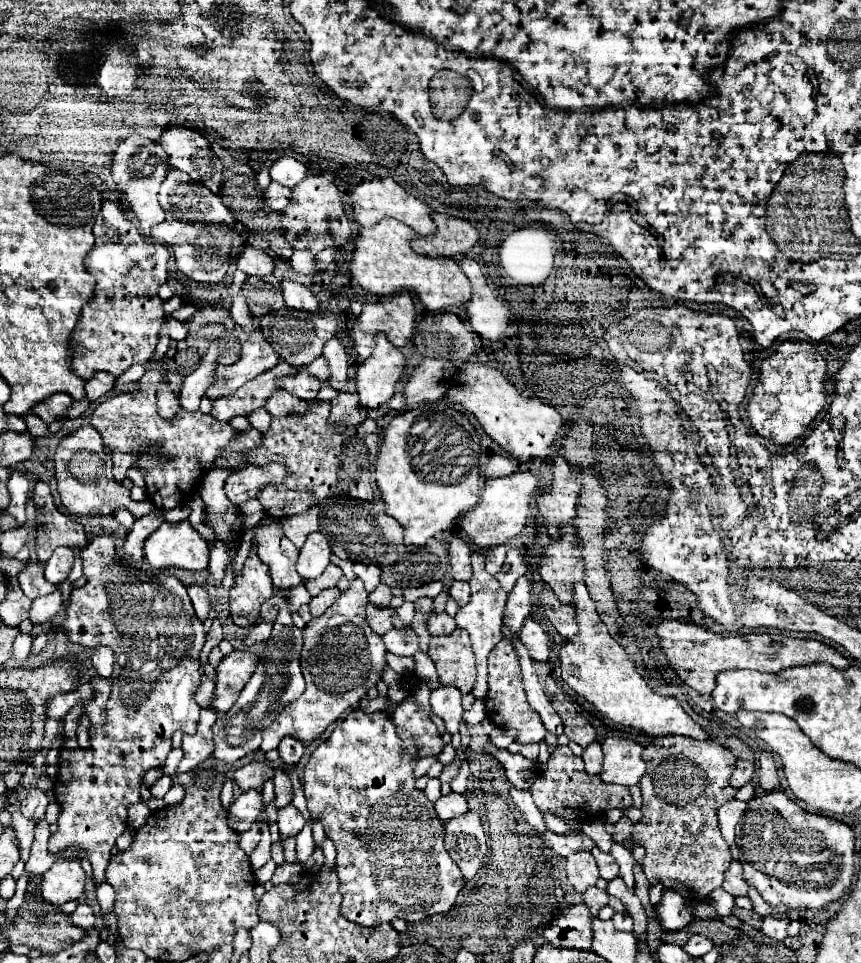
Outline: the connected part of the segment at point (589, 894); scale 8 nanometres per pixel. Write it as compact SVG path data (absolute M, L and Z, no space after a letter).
M592 886L582 894L582 902L588 906L592 916L598 916L598 910L608 904L608 894L606 890L598 890L596 886Z

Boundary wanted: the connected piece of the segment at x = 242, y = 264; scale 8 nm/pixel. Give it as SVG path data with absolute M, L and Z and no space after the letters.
M244 246L238 260L236 260L238 268L244 272L244 274L256 274L256 276L264 276L264 274L270 274L274 272L274 260L262 252L262 250L256 250L252 246Z

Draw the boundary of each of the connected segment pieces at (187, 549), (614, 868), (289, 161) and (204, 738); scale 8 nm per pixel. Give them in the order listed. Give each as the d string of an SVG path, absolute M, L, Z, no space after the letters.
M188 520L176 524L162 522L160 528L144 542L144 558L154 570L206 570L208 554L208 544Z
M594 848L592 850L592 856L598 864L598 872L600 872L600 878L604 880L614 880L618 876L618 864L614 862L614 858L610 854L604 854L600 848Z
M282 156L270 166L270 178L288 188L292 188L292 186L296 186L296 182L304 180L306 172L308 172L308 168L292 156Z
M202 710L200 712L198 732L194 736L182 738L184 758L178 766L178 772L196 770L206 758L210 758L210 754L212 754L212 722L216 722L216 718L218 716L214 710Z

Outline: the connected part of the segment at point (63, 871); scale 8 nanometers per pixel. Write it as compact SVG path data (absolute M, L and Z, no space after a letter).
M58 860L42 876L40 894L44 900L62 906L70 900L78 900L84 892L86 874L80 866L80 860Z

